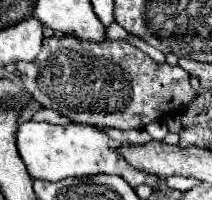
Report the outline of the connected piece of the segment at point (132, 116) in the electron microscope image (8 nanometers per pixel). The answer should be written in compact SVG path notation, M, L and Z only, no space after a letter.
M46 38L42 42L42 50L34 62L16 64L24 88L36 102L44 108L56 110L62 116L70 118L76 124L92 124L92 126L108 126L118 130L142 130L146 124L166 118L184 110L184 104L196 98L196 92L190 86L190 74L180 66L170 64L156 64L148 54L132 46L128 40L114 40L114 42L88 42L80 38Z

